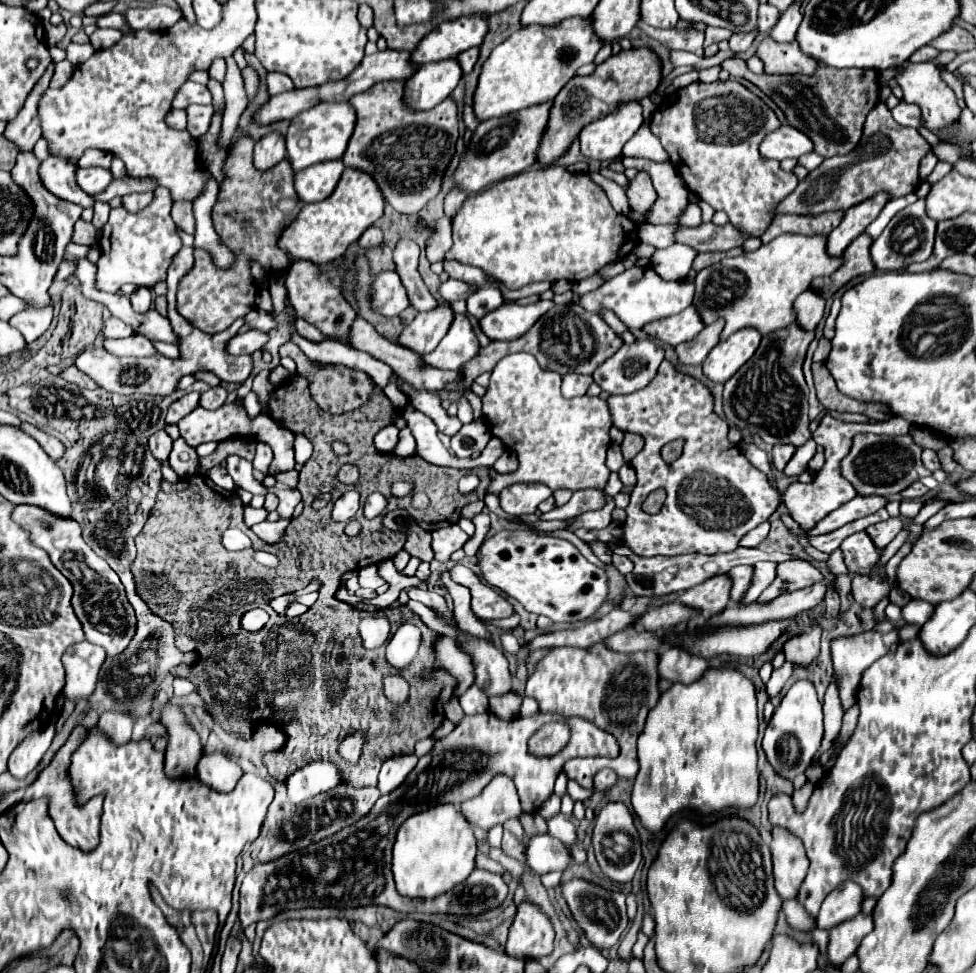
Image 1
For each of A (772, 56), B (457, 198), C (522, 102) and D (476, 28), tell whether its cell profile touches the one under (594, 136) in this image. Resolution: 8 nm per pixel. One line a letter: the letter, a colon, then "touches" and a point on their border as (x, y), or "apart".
A: apart
B: apart
C: apart
D: apart

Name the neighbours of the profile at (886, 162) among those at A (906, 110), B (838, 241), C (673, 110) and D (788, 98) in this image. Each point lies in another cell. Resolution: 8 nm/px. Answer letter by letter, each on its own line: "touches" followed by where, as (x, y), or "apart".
A: touches (900, 123)
B: touches (868, 199)
C: touches (784, 197)
D: touches (860, 138)

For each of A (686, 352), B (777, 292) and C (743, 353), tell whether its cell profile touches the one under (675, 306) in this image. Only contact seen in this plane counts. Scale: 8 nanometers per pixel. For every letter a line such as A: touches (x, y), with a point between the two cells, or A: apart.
A: apart
B: touches (693, 291)
C: apart

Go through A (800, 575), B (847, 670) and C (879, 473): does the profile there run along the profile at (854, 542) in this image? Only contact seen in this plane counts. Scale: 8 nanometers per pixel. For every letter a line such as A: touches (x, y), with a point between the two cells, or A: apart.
A: apart
B: apart
C: apart

